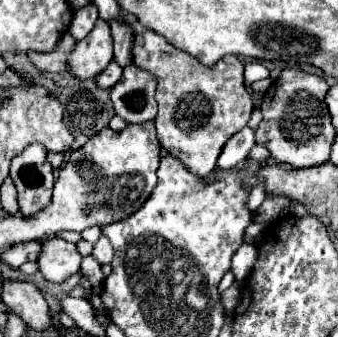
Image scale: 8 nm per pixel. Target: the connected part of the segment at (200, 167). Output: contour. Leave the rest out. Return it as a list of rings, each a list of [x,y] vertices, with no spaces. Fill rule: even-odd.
[[[152,30],[134,36],[132,60],[138,68],[150,70],[150,74],[158,78],[158,116],[154,124],[160,146],[192,170],[192,174],[208,176],[216,168],[216,160],[228,138],[248,124],[254,108],[244,86],[244,64],[238,56],[230,54],[220,58],[214,66],[204,66]]]

